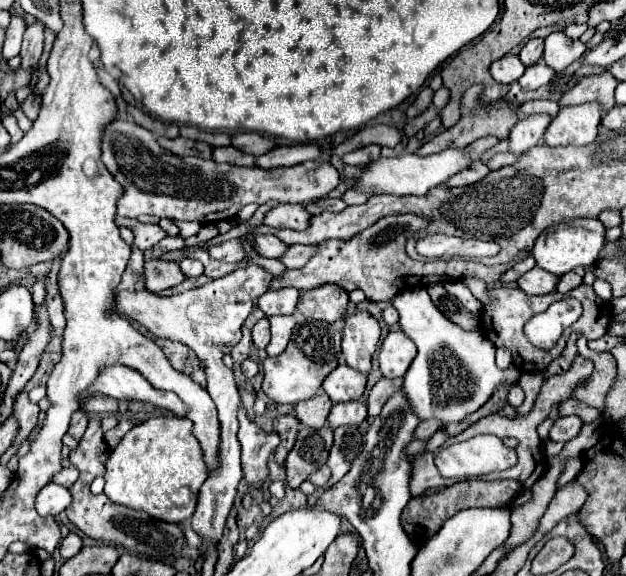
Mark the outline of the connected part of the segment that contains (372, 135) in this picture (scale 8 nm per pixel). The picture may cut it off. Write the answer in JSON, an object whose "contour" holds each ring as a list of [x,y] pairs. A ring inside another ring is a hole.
{"contour":[[[375,125],[375,127],[363,127],[361,131],[357,131],[353,137],[345,139],[341,145],[337,145],[331,155],[337,155],[337,157],[343,157],[345,153],[351,153],[359,147],[365,147],[365,145],[381,145],[381,147],[397,147],[401,143],[401,131],[395,129],[395,127],[389,127],[389,125]]]}

